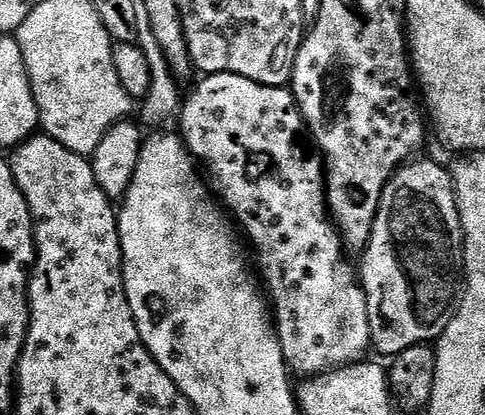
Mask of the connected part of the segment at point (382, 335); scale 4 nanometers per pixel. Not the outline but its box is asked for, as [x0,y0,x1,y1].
[359,158,465,357]

